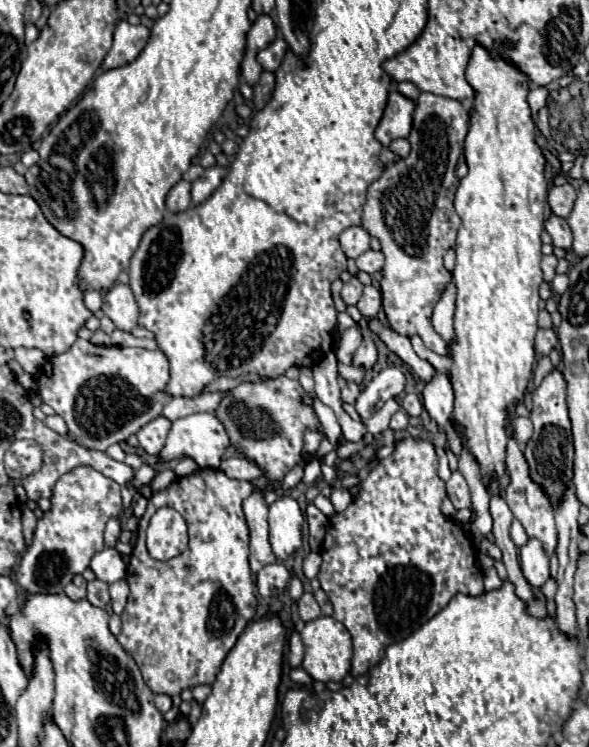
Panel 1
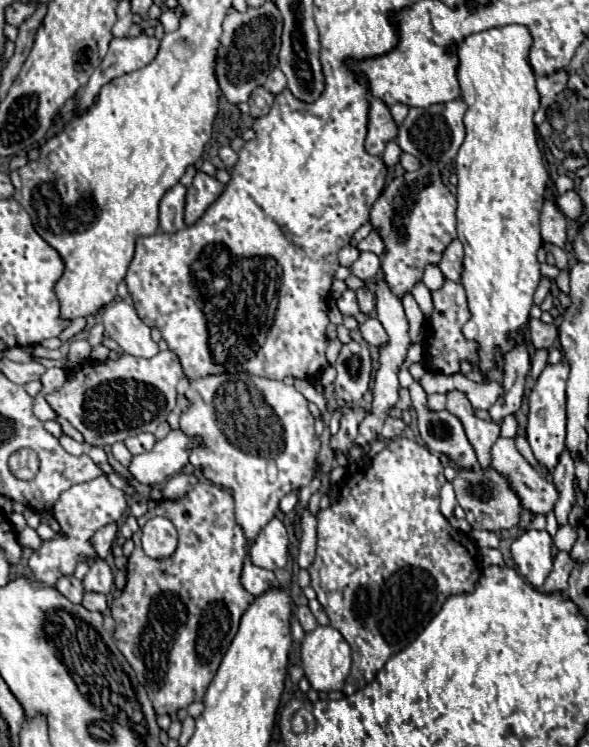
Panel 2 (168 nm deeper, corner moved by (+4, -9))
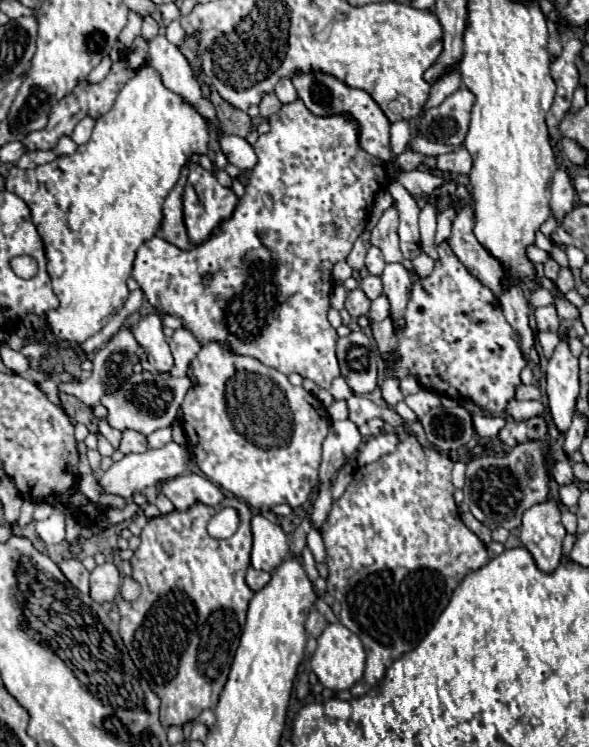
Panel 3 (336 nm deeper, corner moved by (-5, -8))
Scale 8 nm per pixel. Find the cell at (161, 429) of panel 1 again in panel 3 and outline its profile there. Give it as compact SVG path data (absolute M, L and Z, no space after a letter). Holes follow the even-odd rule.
M126 429L122 433L122 441L120 441L118 451L122 451L124 455L128 455L128 453L144 453L146 451L146 437L142 433Z

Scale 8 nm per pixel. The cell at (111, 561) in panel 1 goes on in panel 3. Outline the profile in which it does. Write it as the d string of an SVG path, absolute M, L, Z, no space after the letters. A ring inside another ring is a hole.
M114 563L98 565L90 575L90 597L96 603L114 601L118 589L120 589L120 583L122 583L122 577Z

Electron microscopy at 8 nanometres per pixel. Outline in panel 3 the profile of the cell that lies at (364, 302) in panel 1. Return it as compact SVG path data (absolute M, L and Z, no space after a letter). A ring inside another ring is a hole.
M364 275L360 281L360 289L368 295L368 299L376 299L382 295L382 279L376 275Z

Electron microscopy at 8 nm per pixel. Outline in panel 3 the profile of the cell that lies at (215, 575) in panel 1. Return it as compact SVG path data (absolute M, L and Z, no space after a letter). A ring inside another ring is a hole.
M232 497L224 499L216 507L208 507L202 503L192 505L188 511L172 511L168 515L154 517L146 523L140 533L140 547L134 551L132 577L140 583L142 593L136 601L120 601L120 637L142 673L148 681L150 689L160 697L160 723L168 729L172 725L186 725L196 721L204 709L214 709L218 705L218 697L226 685L230 665L234 653L238 649L238 641L246 623L246 609L254 595L254 591L246 585L246 569L250 567L250 551L252 551L252 533L250 533L250 507ZM224 507L232 507L238 511L240 525L238 531L230 539L212 539L206 531L208 521Z

